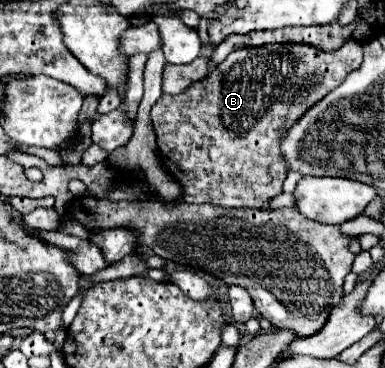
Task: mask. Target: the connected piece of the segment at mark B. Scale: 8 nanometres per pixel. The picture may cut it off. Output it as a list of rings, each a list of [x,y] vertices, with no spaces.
[[[348,39],[336,51],[322,51],[306,43],[280,43],[262,47],[244,47],[232,51],[216,65],[206,79],[192,83],[178,95],[160,97],[152,111],[152,127],[166,171],[178,179],[186,203],[212,203],[220,207],[266,209],[268,201],[282,191],[288,167],[280,155],[278,139],[308,107],[338,87],[344,77],[360,67],[362,43]]]

